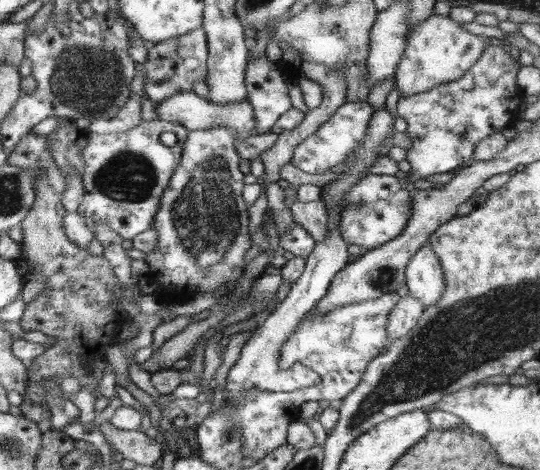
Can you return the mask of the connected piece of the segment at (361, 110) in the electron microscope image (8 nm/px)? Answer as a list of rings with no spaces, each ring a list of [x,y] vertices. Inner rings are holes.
[[[366,100],[340,106],[312,136],[304,138],[304,141],[296,146],[291,163],[299,166],[300,170],[308,174],[319,175],[330,171],[332,166],[345,161],[352,152],[359,148],[362,139],[368,133],[366,129],[368,129],[368,121],[372,113],[374,109]]]

